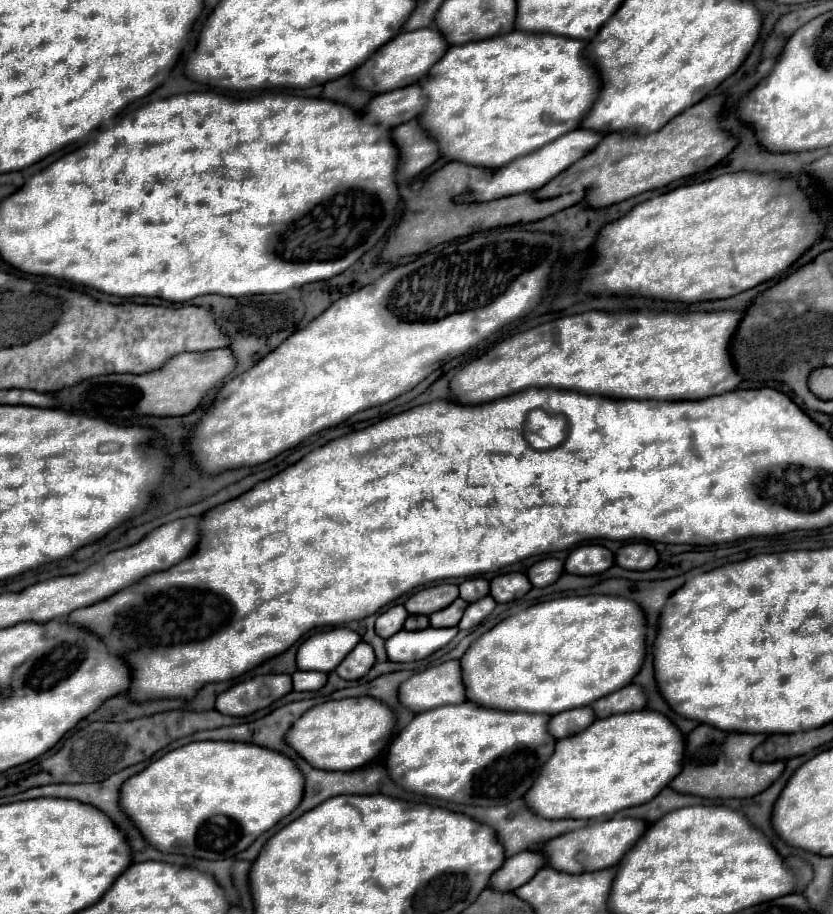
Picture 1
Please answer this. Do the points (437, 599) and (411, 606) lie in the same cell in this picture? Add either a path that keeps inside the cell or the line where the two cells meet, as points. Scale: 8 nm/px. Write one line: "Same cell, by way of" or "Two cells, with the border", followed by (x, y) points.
Same cell, by way of (426, 607)

